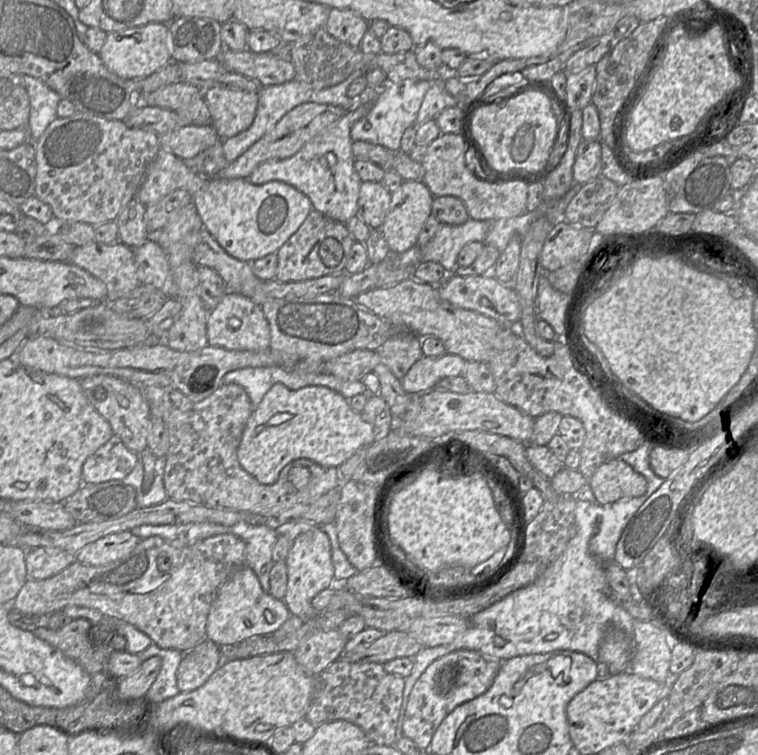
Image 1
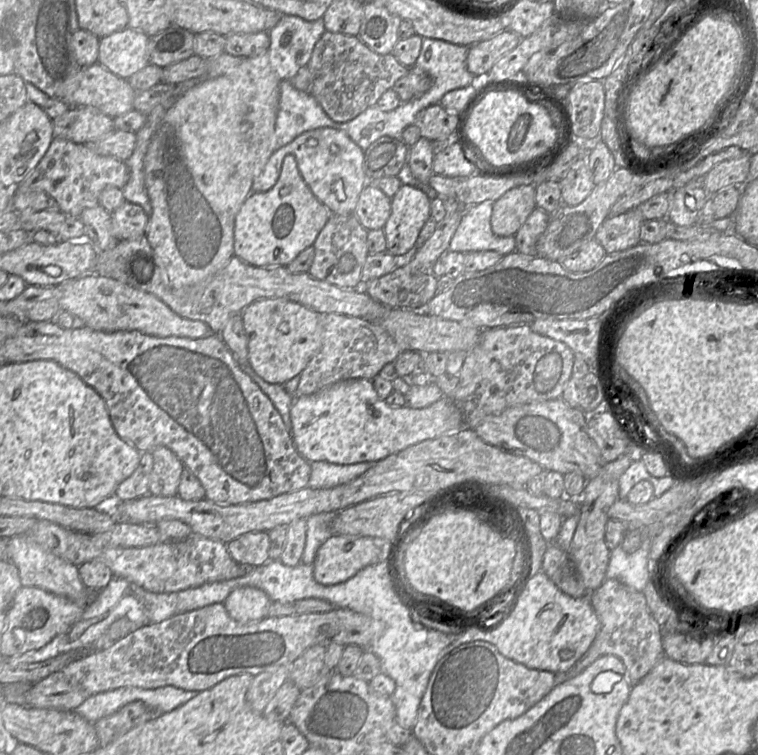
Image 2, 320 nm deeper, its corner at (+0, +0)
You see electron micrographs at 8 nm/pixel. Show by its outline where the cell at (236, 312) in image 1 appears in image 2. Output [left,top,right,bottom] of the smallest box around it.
[242,298,322,385]

